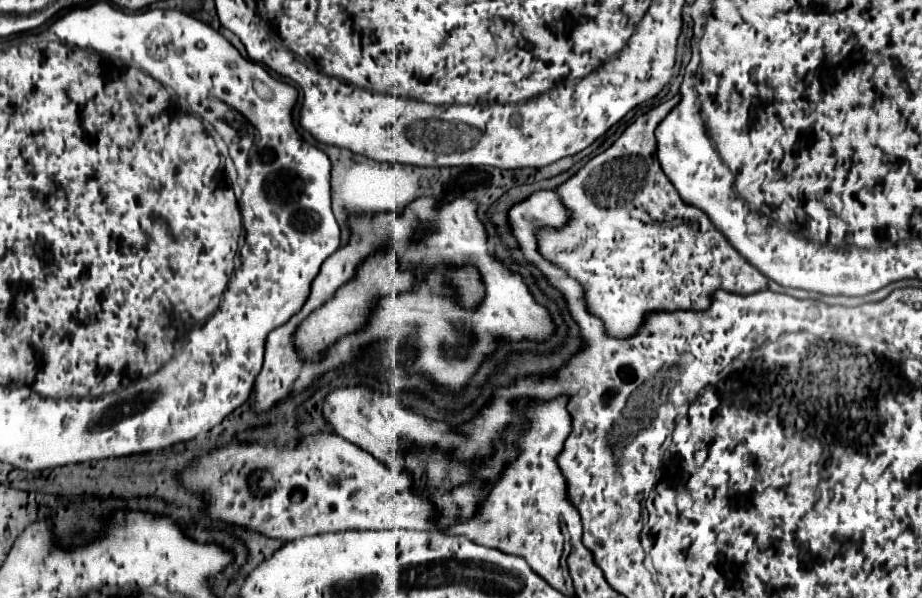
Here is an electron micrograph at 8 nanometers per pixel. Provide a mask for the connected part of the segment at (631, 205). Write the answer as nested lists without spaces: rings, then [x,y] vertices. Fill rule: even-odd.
[[[673,97],[639,115],[607,151],[587,161],[571,179],[561,183],[555,193],[569,211],[569,221],[563,227],[539,227],[535,233],[541,257],[581,281],[587,311],[601,319],[607,335],[629,339],[639,331],[645,315],[655,311],[707,311],[719,289],[741,295],[777,291],[795,299],[819,299],[841,307],[881,301],[891,293],[891,285],[867,297],[829,297],[785,289],[763,277],[753,265],[747,265],[707,221],[703,211],[679,201],[657,157],[653,157],[655,125],[677,101],[679,97]]]

